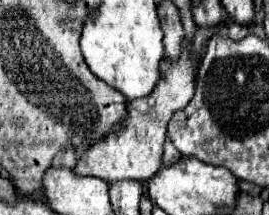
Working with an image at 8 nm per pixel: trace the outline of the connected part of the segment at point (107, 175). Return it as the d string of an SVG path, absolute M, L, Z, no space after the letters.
M219 22L215 28L197 28L197 32L187 40L181 42L181 54L177 60L163 58L163 64L159 66L161 78L155 86L155 92L151 96L143 96L143 100L127 100L127 120L115 128L115 132L109 132L103 140L93 144L89 150L85 150L79 156L79 162L75 166L75 172L79 176L97 176L105 182L117 182L117 180L139 180L147 182L161 166L163 166L163 142L167 136L167 124L171 116L187 106L187 102L193 98L195 90L195 78L197 78L197 66L205 52L207 40L217 34L227 22Z

